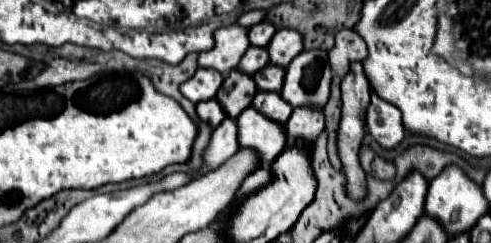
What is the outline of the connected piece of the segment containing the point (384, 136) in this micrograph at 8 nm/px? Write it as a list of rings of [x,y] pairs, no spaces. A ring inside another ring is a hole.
[[[372,90],[372,102],[366,110],[366,122],[370,136],[376,138],[378,144],[384,148],[394,148],[406,136],[400,110],[394,104],[376,96],[374,90]]]

